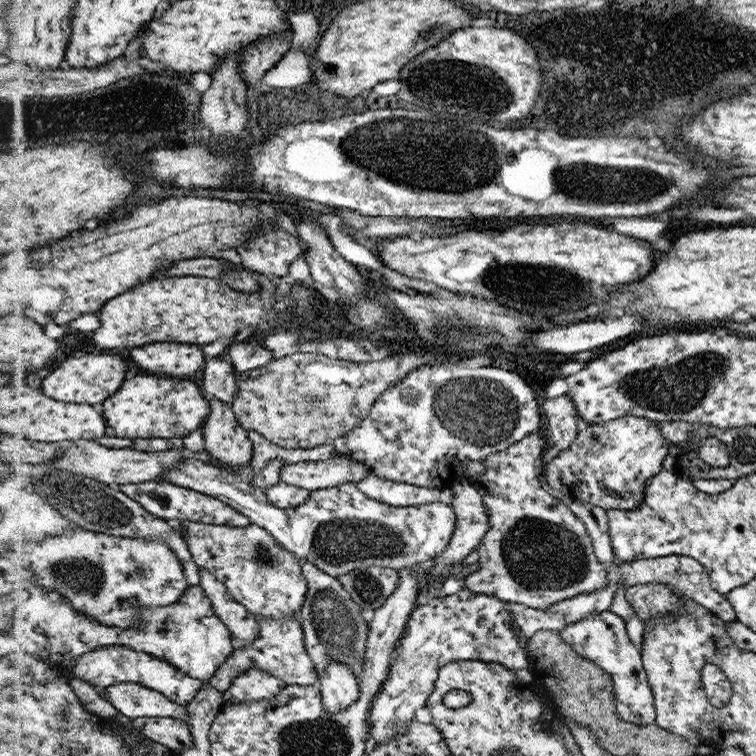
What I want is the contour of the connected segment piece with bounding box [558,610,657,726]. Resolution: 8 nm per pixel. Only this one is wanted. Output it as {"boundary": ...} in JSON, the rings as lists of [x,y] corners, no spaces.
{"boundary":[[[610,610],[587,616],[585,620],[573,622],[559,631],[564,643],[578,652],[578,655],[600,666],[611,677],[614,685],[617,712],[622,721],[635,725],[652,724],[656,721],[656,697],[649,685],[648,673],[644,668],[641,652],[629,638],[625,619]]]}

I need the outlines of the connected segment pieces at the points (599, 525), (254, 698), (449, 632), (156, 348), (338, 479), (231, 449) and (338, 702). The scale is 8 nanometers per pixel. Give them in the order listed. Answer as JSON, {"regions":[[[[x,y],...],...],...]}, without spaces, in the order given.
{"regions":[[[[578,498],[570,501],[567,507],[585,524],[586,530],[593,538],[596,555],[603,563],[615,561],[609,537],[609,524],[606,511],[595,504]]],[[[258,669],[240,675],[233,685],[224,693],[226,705],[266,702],[266,699],[274,699],[276,695],[280,695],[288,686],[282,679]]],[[[464,586],[452,595],[432,599],[426,604],[420,603],[413,610],[409,625],[394,651],[389,678],[370,708],[366,754],[370,754],[379,744],[385,744],[387,740],[409,731],[416,710],[427,706],[440,670],[450,662],[476,660],[500,663],[514,671],[524,682],[539,684],[536,674],[531,670],[529,656],[514,632],[517,627],[514,615],[504,609],[506,603],[500,598],[478,594]]],[[[158,342],[132,350],[132,360],[147,374],[176,378],[193,378],[194,374],[207,363],[202,346],[188,346],[180,342]]],[[[336,454],[328,460],[287,464],[280,471],[280,478],[284,483],[310,491],[345,482],[358,483],[370,475],[374,474],[369,466],[343,454]]],[[[222,399],[212,400],[211,405],[212,414],[203,426],[206,450],[233,467],[251,465],[254,442],[240,424],[236,411]]],[[[332,661],[317,683],[324,700],[325,711],[336,714],[354,706],[354,703],[360,699],[359,681],[354,672],[350,671],[350,667]]]]}

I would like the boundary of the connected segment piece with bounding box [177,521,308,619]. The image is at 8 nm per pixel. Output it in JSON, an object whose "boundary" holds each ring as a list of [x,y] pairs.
{"boundary":[[[194,521],[177,523],[183,528],[187,528],[185,530],[185,538],[190,545],[195,561],[202,569],[214,571],[217,577],[222,579],[226,586],[229,586],[232,594],[258,618],[298,618],[308,590],[306,578],[302,574],[302,563],[297,561],[296,555],[282,547],[268,530],[264,530],[262,526],[254,523],[250,526],[228,526]]]}

